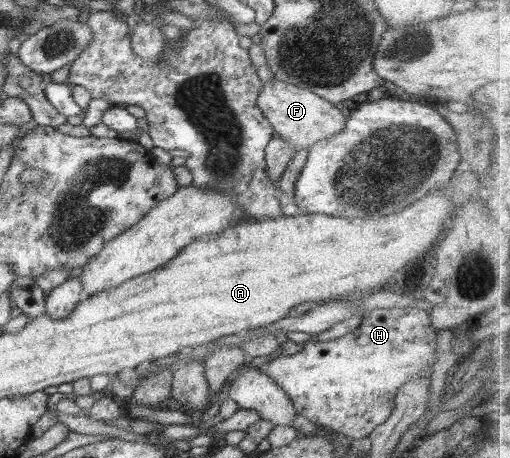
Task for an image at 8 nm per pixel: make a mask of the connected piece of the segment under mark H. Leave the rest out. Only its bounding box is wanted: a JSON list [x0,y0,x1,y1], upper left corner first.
[259,308,436,439]

